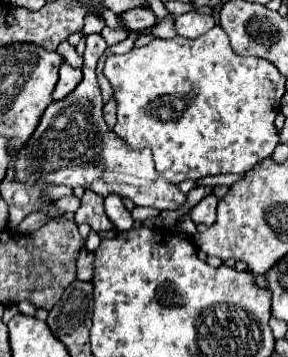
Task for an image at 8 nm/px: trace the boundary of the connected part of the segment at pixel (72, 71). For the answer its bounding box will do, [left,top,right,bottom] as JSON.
[53,62,83,102]

